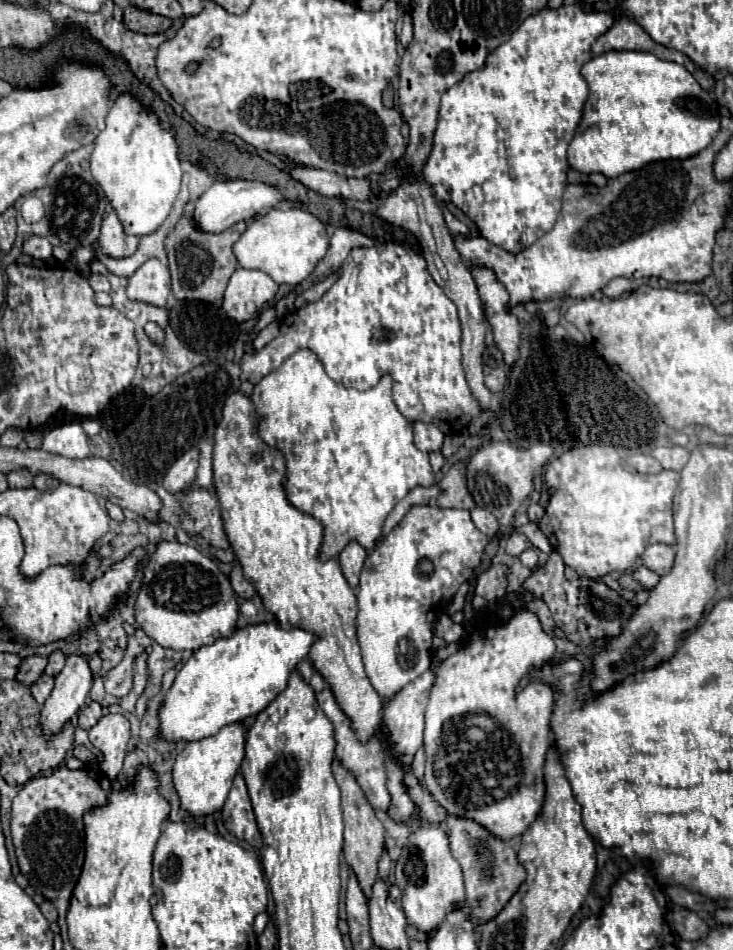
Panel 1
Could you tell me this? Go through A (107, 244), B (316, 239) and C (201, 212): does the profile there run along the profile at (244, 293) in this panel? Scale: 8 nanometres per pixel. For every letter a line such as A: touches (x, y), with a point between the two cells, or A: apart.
A: apart
B: touches (261, 271)
C: apart

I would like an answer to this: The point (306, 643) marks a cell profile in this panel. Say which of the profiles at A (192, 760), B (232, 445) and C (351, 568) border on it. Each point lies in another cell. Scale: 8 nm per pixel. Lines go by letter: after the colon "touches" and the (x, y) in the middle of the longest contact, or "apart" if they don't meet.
A: touches (213, 734)
B: touches (301, 629)
C: apart

